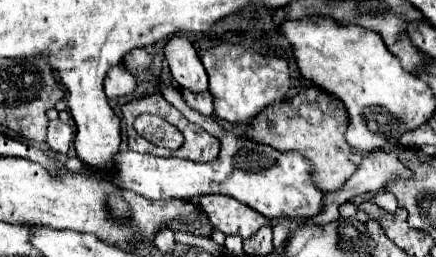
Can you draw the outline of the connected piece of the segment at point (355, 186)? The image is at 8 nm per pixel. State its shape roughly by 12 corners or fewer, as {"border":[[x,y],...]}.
{"border":[[372,152],[336,192],[312,224],[338,220],[338,206],[376,192],[394,178],[414,176],[394,152]]}

